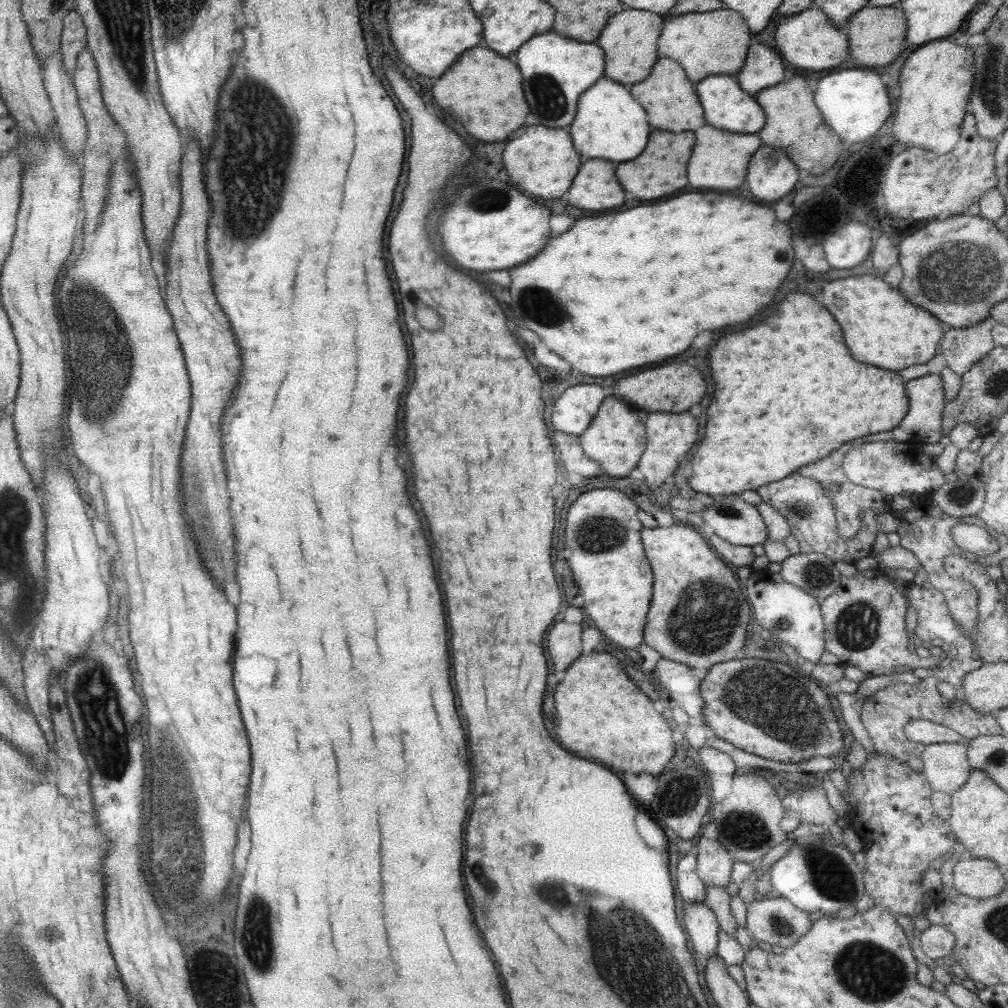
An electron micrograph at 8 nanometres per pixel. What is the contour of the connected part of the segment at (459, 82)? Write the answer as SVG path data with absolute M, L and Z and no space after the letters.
M482 46L466 50L458 62L454 62L454 66L442 74L442 78L434 84L434 96L436 102L450 110L472 136L486 142L502 142L506 136L518 130L530 114L518 66Z

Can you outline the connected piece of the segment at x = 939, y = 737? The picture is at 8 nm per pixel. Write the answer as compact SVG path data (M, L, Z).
M926 719L910 721L903 727L903 731L908 740L924 745L943 742L968 744L970 742L970 739L962 737L958 732Z

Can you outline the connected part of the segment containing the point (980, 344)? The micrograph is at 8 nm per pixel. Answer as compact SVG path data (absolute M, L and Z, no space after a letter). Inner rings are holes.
M989 317L970 328L951 328L947 332L944 332L939 342L939 349L940 352L944 353L947 365L956 372L956 374L961 376L961 374L973 368L975 362L984 358L996 346L991 333L994 323L995 321Z

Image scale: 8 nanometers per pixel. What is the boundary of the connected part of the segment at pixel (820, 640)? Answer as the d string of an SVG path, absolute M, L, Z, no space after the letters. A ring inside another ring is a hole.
M752 570L746 586L745 595L751 604L757 623L769 630L778 645L792 646L798 656L810 660L815 665L824 655L825 624L821 613L821 602L802 588L784 581L780 573L772 574L768 570Z

